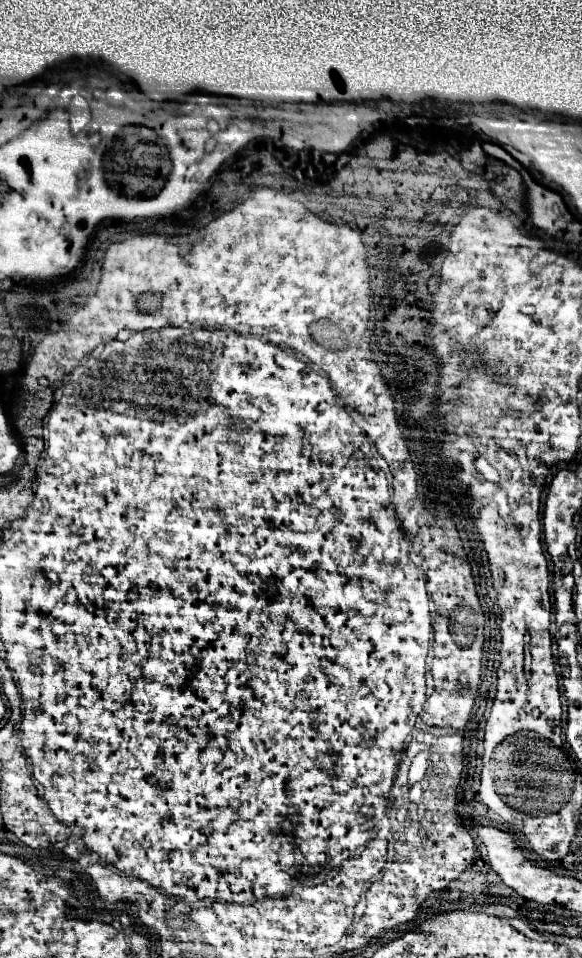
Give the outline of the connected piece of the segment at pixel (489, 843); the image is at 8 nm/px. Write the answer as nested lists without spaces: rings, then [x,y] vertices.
[[[481,826],[478,828],[478,836],[481,838],[483,844],[487,849],[488,862],[491,864],[491,868],[501,876],[501,880],[513,888],[519,896],[523,898],[529,898],[533,902],[541,902],[541,904],[551,904],[551,902],[557,902],[557,882],[561,876],[557,874],[545,874],[543,868],[537,868],[535,864],[531,864],[529,860],[525,860],[525,856],[519,852],[519,846],[515,844],[513,836],[507,832],[501,832],[501,830],[492,826]]]

